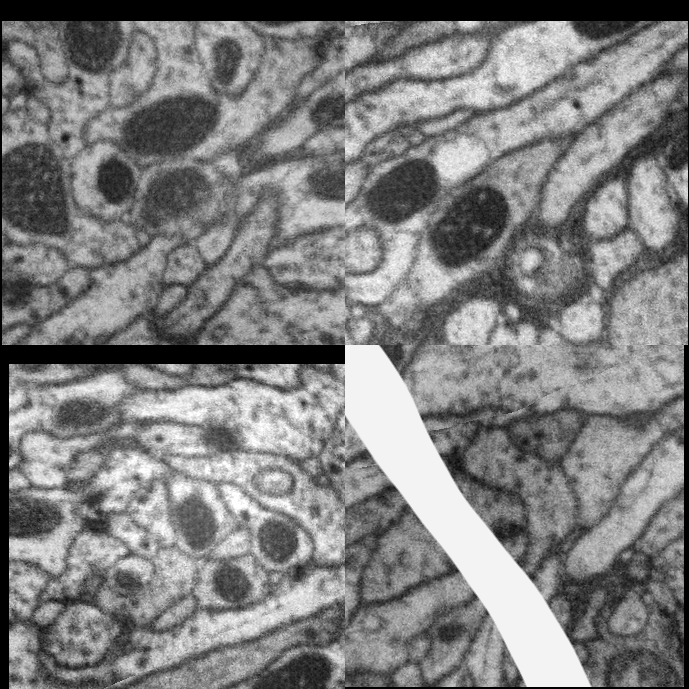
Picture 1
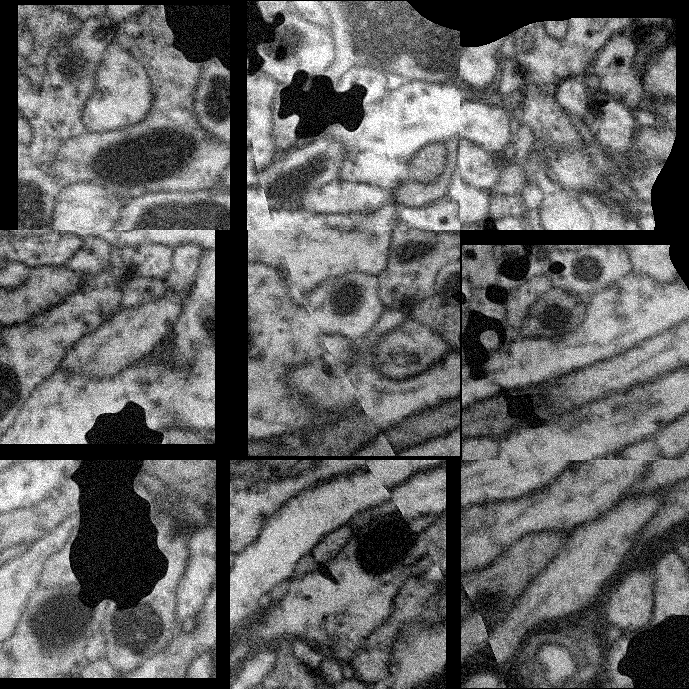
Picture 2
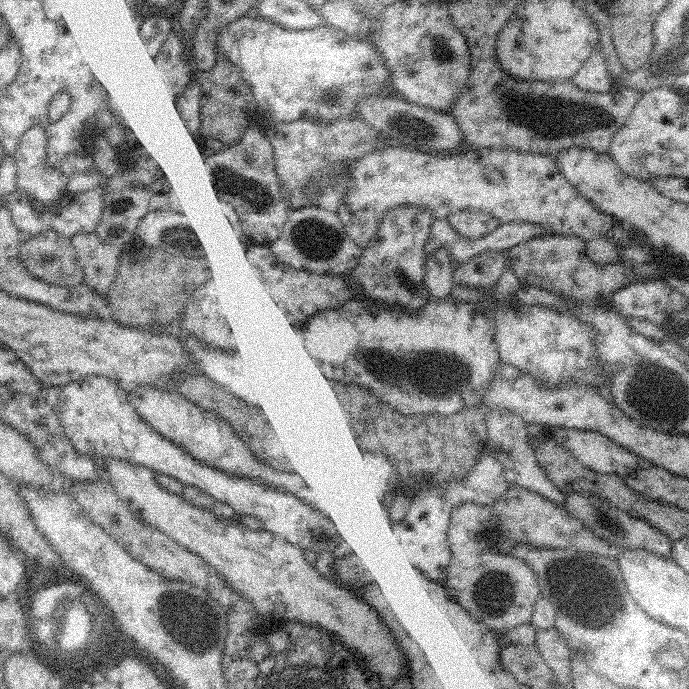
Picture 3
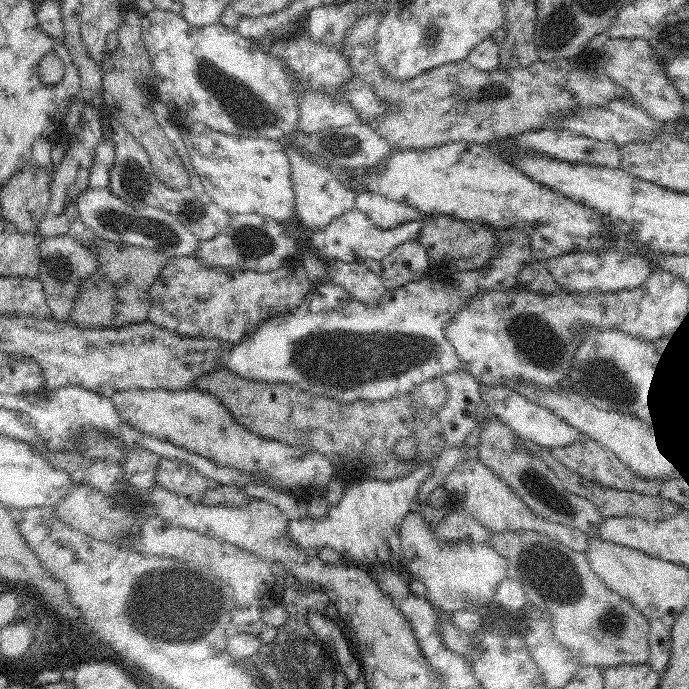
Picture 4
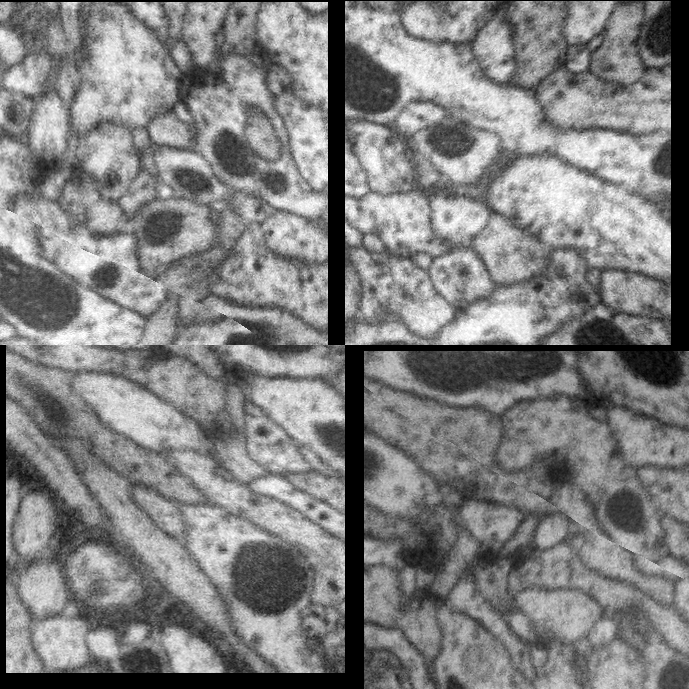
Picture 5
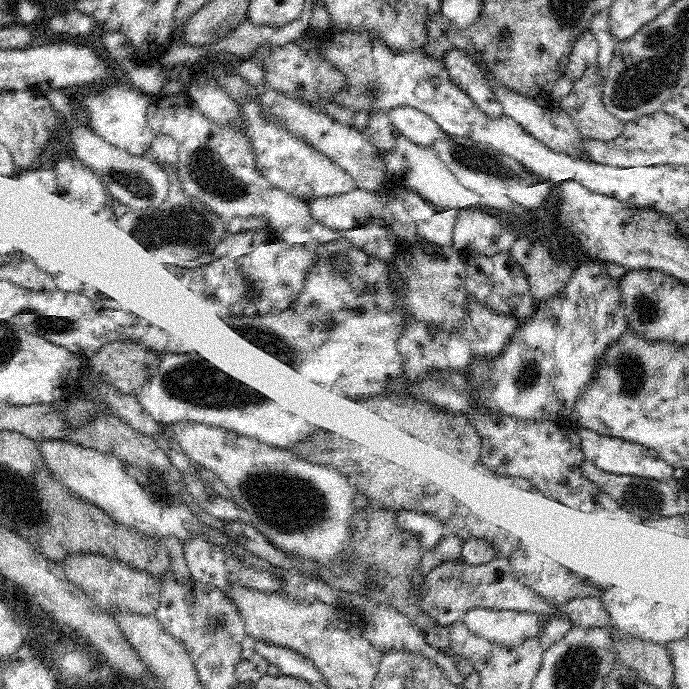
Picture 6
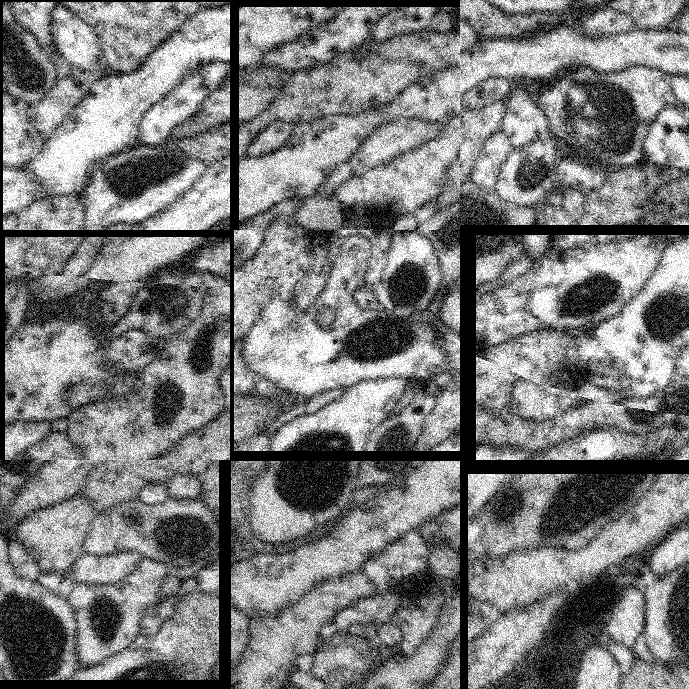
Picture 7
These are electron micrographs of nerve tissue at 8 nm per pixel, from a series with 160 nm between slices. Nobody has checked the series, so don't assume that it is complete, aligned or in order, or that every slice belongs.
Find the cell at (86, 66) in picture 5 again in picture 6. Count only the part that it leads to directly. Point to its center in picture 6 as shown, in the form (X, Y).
(118, 113)

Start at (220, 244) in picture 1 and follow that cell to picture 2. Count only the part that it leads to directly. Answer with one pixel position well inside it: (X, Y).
(181, 278)

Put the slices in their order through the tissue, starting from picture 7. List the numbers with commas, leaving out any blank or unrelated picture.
7, 6, 5, 4, 3, 2, 1

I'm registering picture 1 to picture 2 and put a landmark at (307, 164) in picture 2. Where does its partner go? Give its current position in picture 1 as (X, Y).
(300, 121)

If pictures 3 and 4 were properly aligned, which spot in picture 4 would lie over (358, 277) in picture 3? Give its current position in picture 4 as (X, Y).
(298, 270)

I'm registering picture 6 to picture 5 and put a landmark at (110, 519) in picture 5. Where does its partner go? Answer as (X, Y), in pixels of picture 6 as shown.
(78, 596)

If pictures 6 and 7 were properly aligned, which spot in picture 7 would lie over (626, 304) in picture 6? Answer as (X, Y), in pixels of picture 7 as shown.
(16, 311)

